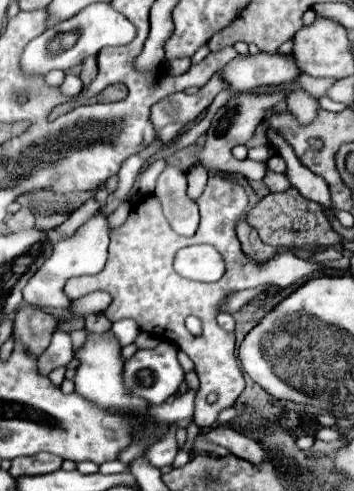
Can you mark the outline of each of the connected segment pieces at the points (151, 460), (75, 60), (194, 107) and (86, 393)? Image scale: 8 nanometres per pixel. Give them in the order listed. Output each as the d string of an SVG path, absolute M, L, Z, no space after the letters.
M171 429L161 441L157 441L153 447L149 447L147 449L147 453L145 453L145 459L147 459L147 463L149 465L153 465L153 467L157 467L157 469L161 469L161 467L165 467L165 465L171 465L173 463L173 459L175 459L175 455L177 455L177 439L175 439L175 431Z
M93 3L75 17L57 23L55 27L47 29L41 37L33 39L25 47L25 53L21 57L21 67L25 69L25 73L39 73L39 75L49 73L51 69L71 71L85 57L97 55L103 47L127 45L133 39L135 39L135 27L123 13L115 11L109 3Z
M213 75L211 81L201 87L199 95L173 93L155 103L151 109L151 121L159 133L159 141L165 145L171 143L177 131L181 131L181 127L185 127L187 123L195 121L211 105L213 97L227 87L229 85L221 83L221 79Z
M87 331L87 343L83 349L79 349L75 353L75 357L81 361L75 373L75 391L79 395L83 395L85 399L97 403L101 409L121 409L121 411L145 411L149 405L143 399L131 397L129 391L123 385L123 361L119 355L119 363L117 363L117 353L121 351L117 339L113 339L113 335L107 333L89 333Z

